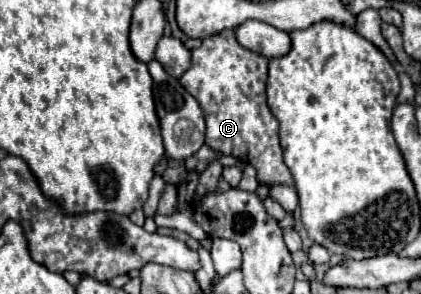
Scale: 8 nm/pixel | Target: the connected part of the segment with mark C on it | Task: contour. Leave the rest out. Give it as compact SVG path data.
M225 29L215 37L203 39L201 47L193 51L191 67L183 73L179 81L205 111L205 145L223 155L233 155L243 163L253 165L257 169L257 181L267 187L295 187L293 175L283 161L279 145L279 121L271 115L263 97L267 63L267 57L245 49L237 41L235 29Z

